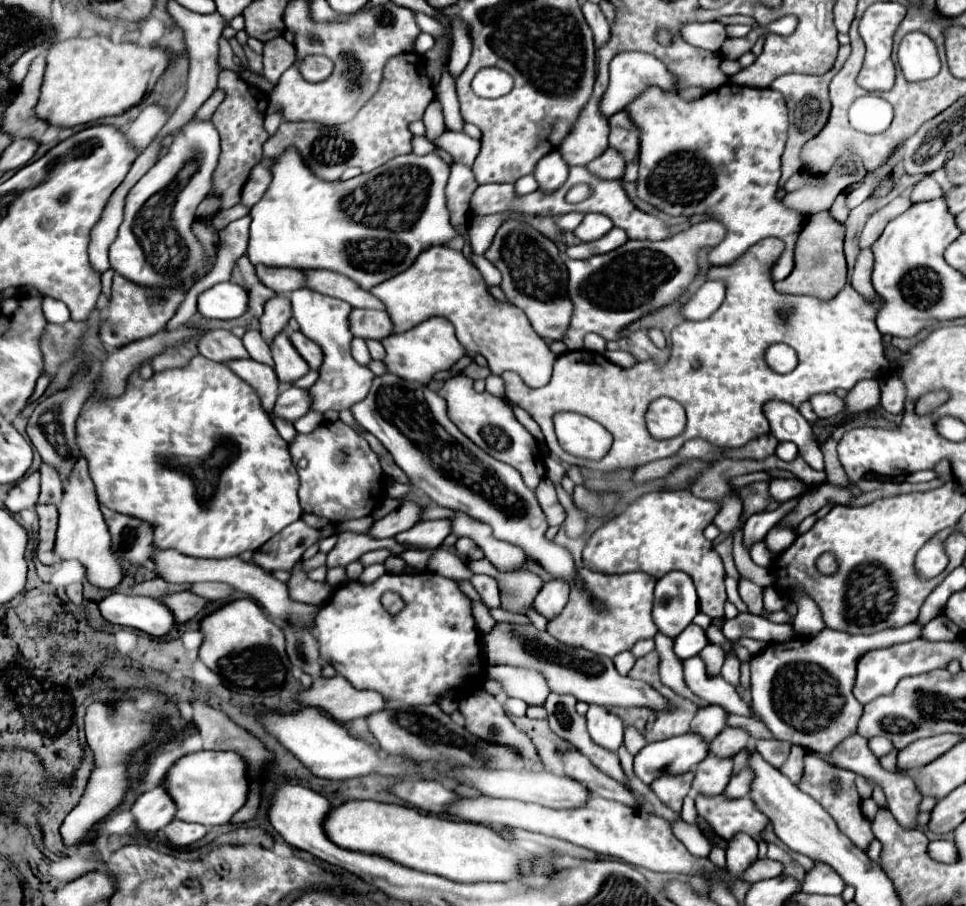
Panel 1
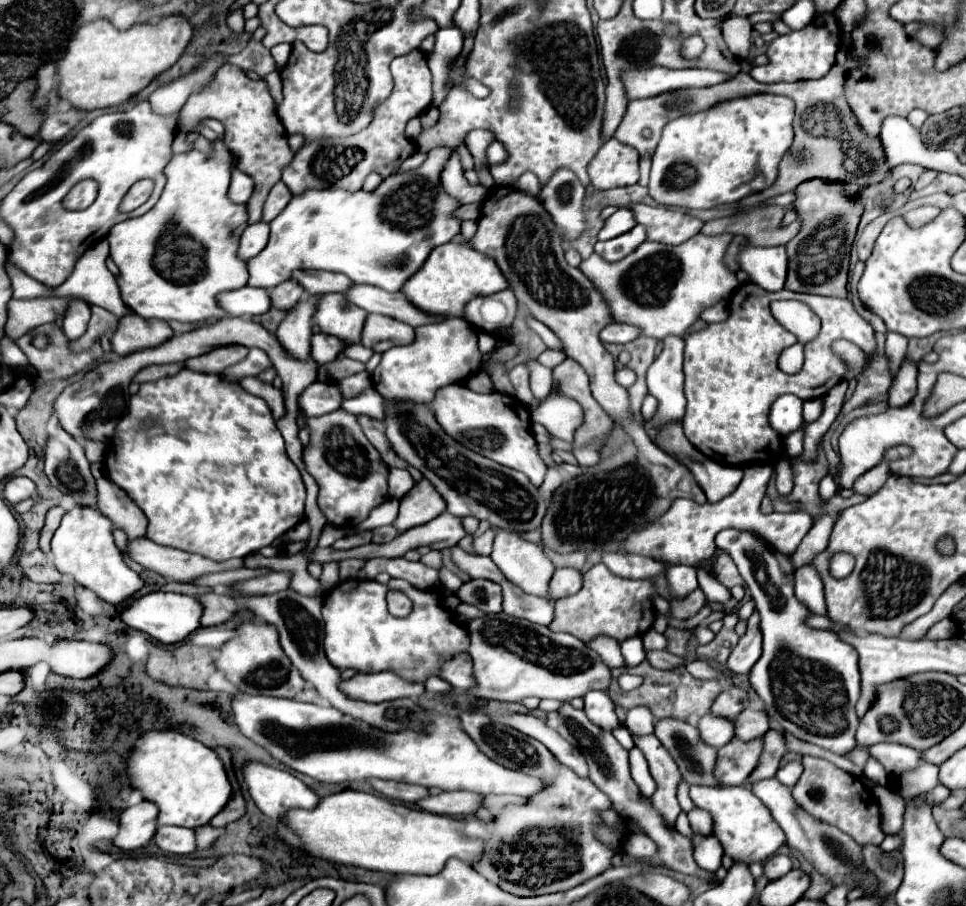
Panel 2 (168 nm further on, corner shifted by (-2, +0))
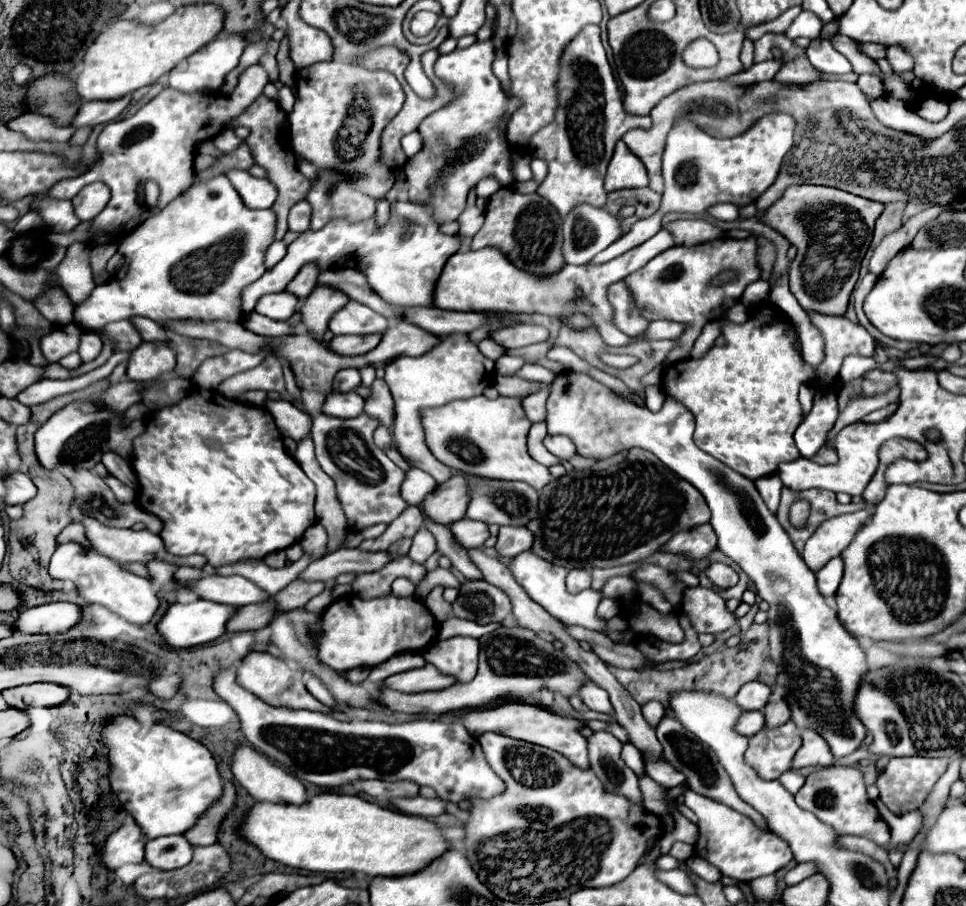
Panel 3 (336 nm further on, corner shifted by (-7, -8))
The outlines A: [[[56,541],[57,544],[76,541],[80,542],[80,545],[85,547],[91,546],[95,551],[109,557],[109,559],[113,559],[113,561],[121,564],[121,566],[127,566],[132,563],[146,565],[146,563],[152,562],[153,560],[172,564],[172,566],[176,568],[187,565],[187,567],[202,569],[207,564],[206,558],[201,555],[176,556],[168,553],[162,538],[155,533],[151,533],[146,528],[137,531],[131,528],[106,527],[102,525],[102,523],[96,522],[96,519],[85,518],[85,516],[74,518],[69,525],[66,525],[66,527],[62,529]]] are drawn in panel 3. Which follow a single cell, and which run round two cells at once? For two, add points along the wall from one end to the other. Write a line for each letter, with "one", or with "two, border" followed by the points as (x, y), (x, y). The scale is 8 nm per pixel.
A: two, border (79, 518), (84, 527), (86, 540), (90, 545)

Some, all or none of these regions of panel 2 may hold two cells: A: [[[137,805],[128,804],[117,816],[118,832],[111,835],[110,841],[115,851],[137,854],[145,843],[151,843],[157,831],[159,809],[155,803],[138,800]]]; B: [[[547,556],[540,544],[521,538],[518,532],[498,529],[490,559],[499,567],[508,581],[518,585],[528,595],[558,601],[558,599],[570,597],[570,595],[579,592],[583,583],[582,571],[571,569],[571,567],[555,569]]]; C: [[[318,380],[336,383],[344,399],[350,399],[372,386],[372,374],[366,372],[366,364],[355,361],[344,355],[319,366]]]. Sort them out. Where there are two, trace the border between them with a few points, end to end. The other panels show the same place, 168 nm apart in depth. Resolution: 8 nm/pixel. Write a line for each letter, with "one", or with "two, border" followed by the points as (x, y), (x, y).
A: one
B: two, border (556, 569), (548, 585), (551, 599)
C: two, border (365, 372), (359, 371), (335, 382)

